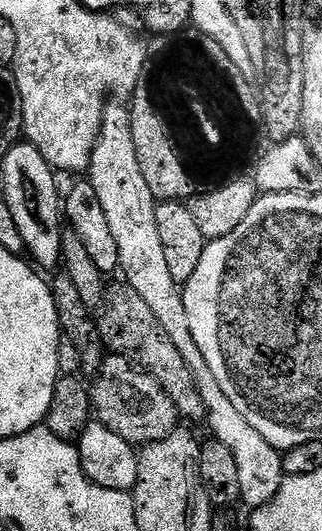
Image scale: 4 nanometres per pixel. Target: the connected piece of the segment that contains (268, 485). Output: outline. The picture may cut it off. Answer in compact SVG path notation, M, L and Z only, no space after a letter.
M115 103L119 105L108 104L103 111L103 123L99 126L99 138L95 141L95 149L91 153L91 163L89 166L89 180L93 191L97 191L97 199L101 199L101 207L105 211L106 217L109 219L109 228L113 230L113 239L117 239L117 251L119 252L119 269L124 273L126 284L133 287L133 291L137 291L137 295L141 295L141 299L145 299L145 303L149 307L149 311L153 311L153 315L157 319L157 323L161 323L161 327L165 331L165 335L169 335L169 339L173 339L173 347L177 347L177 351L181 351L181 359L185 359L185 363L189 367L189 371L193 371L193 379L197 383L197 391L201 393L201 399L207 408L207 419L205 422L206 428L211 428L210 436L216 441L225 443L225 447L229 447L229 451L233 451L233 459L237 463L237 475L241 478L241 501L242 504L251 505L252 510L260 509L261 506L269 504L271 500L277 495L277 491L283 485L285 474L283 471L283 459L280 450L275 449L266 441L261 435L261 431L257 431L253 427L249 427L249 419L245 419L245 415L241 415L237 411L237 407L233 407L233 403L229 403L225 393L221 391L221 385L213 379L213 373L209 371L209 365L205 363L205 357L201 355L201 351L197 347L197 343L193 343L193 333L189 331L189 321L185 319L185 305L183 303L183 294L181 286L173 279L173 275L169 272L169 266L165 260L165 249L161 247L161 235L157 232L157 215L155 214L156 200L153 194L149 191L148 185L145 183L145 175L141 175L141 166L137 164L137 147L133 147L133 135L131 134L131 115L128 106L123 103Z

